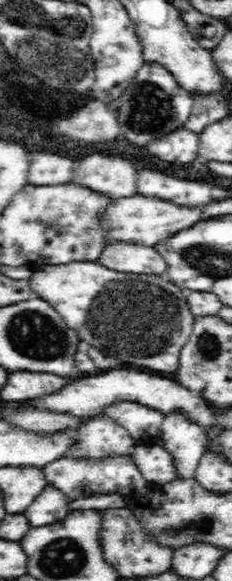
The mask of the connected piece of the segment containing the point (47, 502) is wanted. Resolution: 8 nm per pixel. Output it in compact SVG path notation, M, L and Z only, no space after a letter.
M47 484L23 514L29 522L29 528L46 526L66 517L70 512L68 504L70 501L64 497L64 493Z

